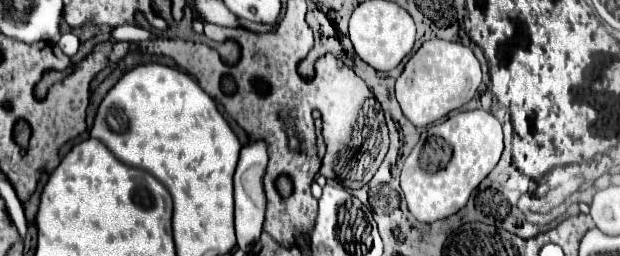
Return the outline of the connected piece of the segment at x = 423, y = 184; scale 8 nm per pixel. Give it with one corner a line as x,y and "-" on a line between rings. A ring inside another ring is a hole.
481,109
461,111
455,115
449,115
441,123
425,127
421,133
421,141
413,147
413,151
407,157
403,171
401,171
401,191
407,201
409,213
421,223
433,223
433,221
439,221
439,219
445,219
445,217
457,213
461,207
465,207
469,195
477,189
477,185
497,165
501,151
503,151
501,123
491,113
481,111

